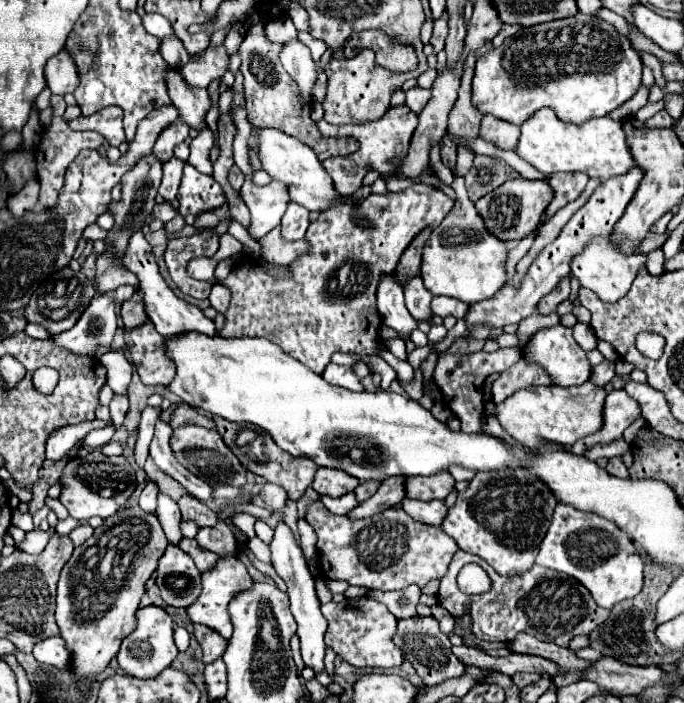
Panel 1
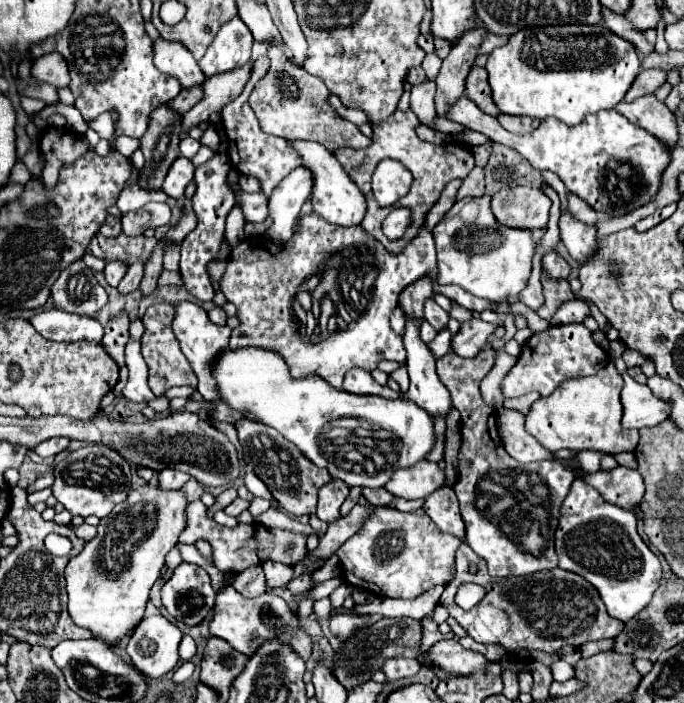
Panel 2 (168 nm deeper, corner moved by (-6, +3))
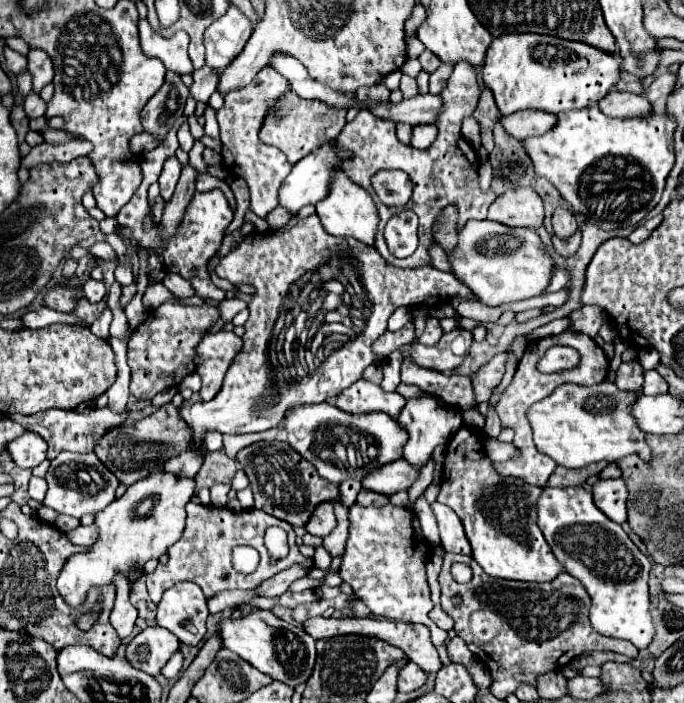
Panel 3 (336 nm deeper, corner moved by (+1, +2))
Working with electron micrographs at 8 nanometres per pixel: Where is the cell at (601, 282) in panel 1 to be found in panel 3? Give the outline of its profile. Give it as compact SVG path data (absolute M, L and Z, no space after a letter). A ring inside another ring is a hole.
M558 210L552 216L552 228L556 236L560 236L562 240L568 240L578 230L578 224L574 214L570 214L570 210Z

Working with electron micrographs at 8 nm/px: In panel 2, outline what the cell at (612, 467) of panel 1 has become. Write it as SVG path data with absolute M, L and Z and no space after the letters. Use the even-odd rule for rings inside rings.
M617 467L613 471L597 471L593 475L577 469L571 471L575 471L577 477L583 477L587 483L591 483L591 487L595 487L601 493L601 497L611 505L635 511L643 499L643 477L635 469Z

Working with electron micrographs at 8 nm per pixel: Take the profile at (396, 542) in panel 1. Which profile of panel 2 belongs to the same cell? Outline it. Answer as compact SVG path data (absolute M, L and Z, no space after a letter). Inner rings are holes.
M375 507L363 527L339 547L337 555L341 559L343 581L351 587L369 589L379 593L379 597L415 599L437 583L453 579L455 549L459 545L461 541L433 525L423 509L403 513L395 507Z

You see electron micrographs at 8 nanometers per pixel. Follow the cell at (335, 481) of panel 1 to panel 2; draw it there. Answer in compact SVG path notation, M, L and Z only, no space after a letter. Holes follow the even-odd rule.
M331 481L323 491L319 491L319 505L315 515L325 523L335 523L341 517L339 507L347 499L347 495L349 487L343 485L343 481Z

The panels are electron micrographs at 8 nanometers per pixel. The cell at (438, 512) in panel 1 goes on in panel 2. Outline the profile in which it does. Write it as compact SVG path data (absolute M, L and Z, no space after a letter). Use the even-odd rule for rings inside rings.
M441 487L431 493L423 509L443 533L451 533L459 539L465 539L465 523L459 513L459 501L451 487Z

